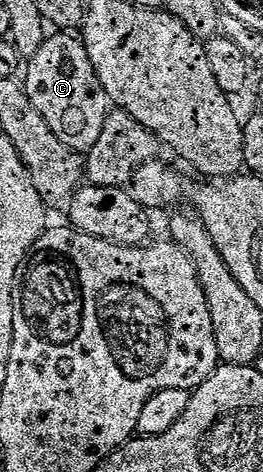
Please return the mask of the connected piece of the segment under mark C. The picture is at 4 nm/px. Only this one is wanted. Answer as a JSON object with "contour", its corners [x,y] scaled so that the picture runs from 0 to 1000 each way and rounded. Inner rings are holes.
{"contour":[[[190,70],[171,76],[148,108],[95,136],[91,191],[137,239],[167,248],[183,273],[213,282],[259,318],[335,324],[365,299],[380,299],[380,282],[395,282],[395,256],[426,220],[365,163],[323,89],[274,76],[266,70]]]}

